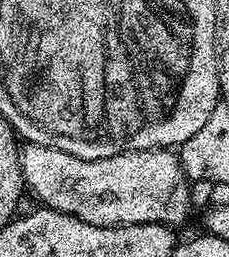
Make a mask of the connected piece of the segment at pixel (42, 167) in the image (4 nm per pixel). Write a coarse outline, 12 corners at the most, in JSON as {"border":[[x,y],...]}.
{"border":[[25,143],[38,204],[100,227],[189,219],[176,150]]}

